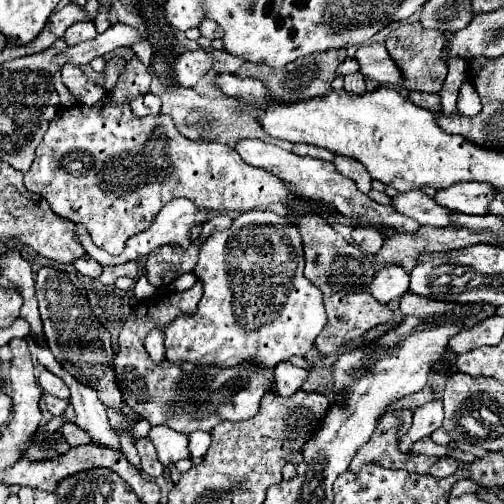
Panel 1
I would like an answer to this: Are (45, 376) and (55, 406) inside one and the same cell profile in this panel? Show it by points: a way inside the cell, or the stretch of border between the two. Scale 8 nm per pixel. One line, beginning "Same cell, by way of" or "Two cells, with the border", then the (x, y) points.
Two cells, with the border (42, 391), (49, 393), (50, 395), (56, 396), (58, 397), (58, 399), (69, 400)

